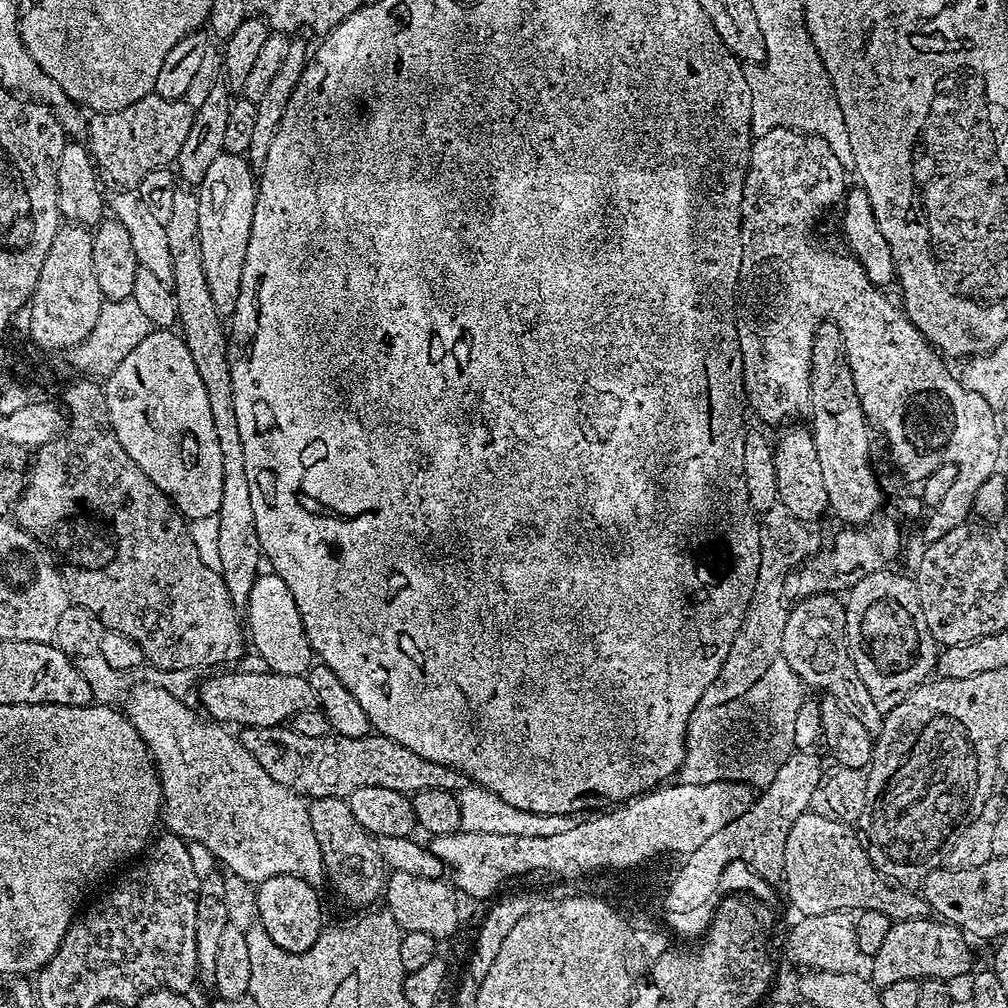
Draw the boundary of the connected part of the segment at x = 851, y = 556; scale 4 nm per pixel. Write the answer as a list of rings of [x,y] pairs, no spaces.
[[[881,518],[877,519],[879,522],[874,528],[843,527],[835,536],[830,548],[825,547],[817,551],[797,569],[797,572],[788,576],[787,582],[784,583],[786,598],[797,602],[817,594],[842,594],[856,586],[866,575],[883,571],[891,565],[888,563],[900,552],[902,536],[892,519]]]

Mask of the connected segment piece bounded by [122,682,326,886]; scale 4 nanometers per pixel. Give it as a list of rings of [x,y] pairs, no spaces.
[[[145,682],[129,688],[122,701],[124,715],[134,730],[138,730],[156,763],[162,793],[163,827],[165,824],[171,835],[185,842],[201,844],[216,862],[228,867],[231,875],[249,880],[253,886],[275,876],[293,876],[313,886],[323,885],[326,877],[322,850],[318,850],[318,842],[314,839],[314,826],[310,826],[305,797],[274,782],[274,778],[254,762],[250,750],[243,748],[233,733],[232,736],[228,733],[225,725],[205,718],[195,707],[187,708],[176,695],[175,691]]]

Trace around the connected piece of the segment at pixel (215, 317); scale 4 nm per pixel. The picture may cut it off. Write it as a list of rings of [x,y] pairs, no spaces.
[[[177,187],[170,222],[164,224],[170,245],[170,259],[174,265],[174,278],[170,287],[178,302],[178,332],[190,350],[190,358],[194,358],[198,378],[202,378],[206,399],[210,401],[210,415],[214,421],[218,446],[222,449],[222,506],[216,512],[218,551],[222,562],[219,573],[226,582],[232,605],[237,610],[244,610],[248,606],[250,590],[262,572],[262,553],[258,542],[258,526],[254,526],[254,510],[250,507],[250,482],[246,479],[242,433],[238,431],[238,418],[234,415],[234,382],[230,378],[228,361],[230,336],[220,311],[214,306],[210,282],[206,280],[206,269],[202,266],[202,238],[198,238],[199,205],[200,197],[191,187]]]

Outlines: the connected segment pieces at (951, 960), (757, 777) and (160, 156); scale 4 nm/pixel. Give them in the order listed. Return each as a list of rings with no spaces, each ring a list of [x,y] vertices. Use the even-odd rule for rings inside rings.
[[[939,918],[897,920],[893,923],[890,934],[886,934],[878,954],[871,957],[870,979],[881,990],[890,986],[890,982],[903,980],[955,982],[959,976],[967,977],[973,971],[972,948],[968,943],[970,940],[965,933]]]
[[[780,657],[770,664],[741,700],[727,706],[696,708],[687,726],[679,783],[736,782],[765,789],[796,750],[795,721],[805,699],[806,686],[788,662]]]
[[[149,94],[121,112],[95,113],[88,120],[86,146],[105,181],[113,180],[121,189],[132,190],[150,170],[175,165],[186,134],[190,134],[193,115],[194,109],[185,99],[166,100]]]

